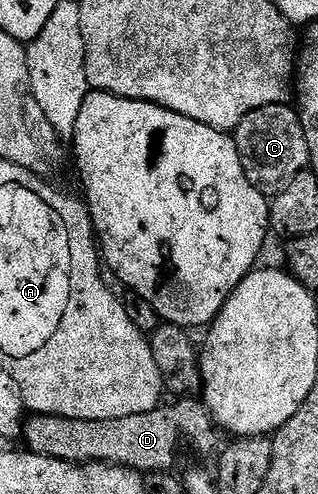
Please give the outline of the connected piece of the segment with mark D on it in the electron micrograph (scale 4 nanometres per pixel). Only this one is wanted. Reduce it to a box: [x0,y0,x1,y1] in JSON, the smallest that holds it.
[22,399,218,475]

